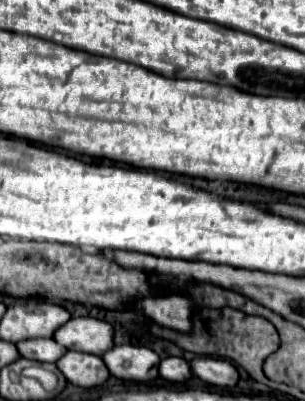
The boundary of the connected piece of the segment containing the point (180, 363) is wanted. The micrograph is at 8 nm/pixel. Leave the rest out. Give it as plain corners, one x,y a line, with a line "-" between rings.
165,358
165,360
161,360
159,374
169,382
185,382
193,376
189,362
183,360
183,358

